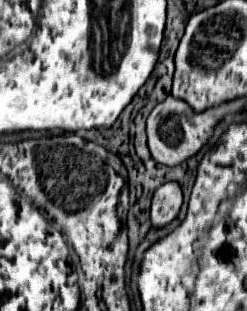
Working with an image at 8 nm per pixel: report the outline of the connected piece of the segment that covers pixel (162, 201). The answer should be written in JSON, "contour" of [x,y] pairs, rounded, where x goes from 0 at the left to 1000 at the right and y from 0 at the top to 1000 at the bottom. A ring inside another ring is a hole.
{"contour":[[[668,582],[652,588],[611,640],[611,717],[628,730],[660,730],[684,711],[700,711],[733,672],[741,653],[741,621],[725,588],[709,582]]]}

